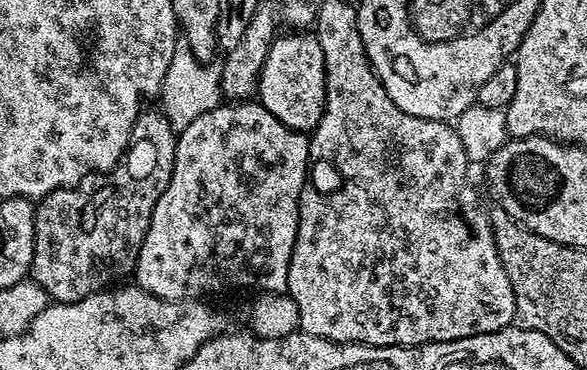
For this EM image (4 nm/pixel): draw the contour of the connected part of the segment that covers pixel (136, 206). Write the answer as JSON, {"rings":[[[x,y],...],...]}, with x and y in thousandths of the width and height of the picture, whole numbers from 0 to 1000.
{"rings":[[[239,297],[223,351],[223,384],[216,389],[210,427],[193,459],[147,473],[126,505],[101,505],[60,549],[60,681],[49,754],[77,781],[82,811],[129,819],[187,778],[203,759],[194,754],[203,754],[208,743],[221,746],[228,735],[261,565],[291,486],[300,373],[302,354],[291,343],[276,297]]]}

